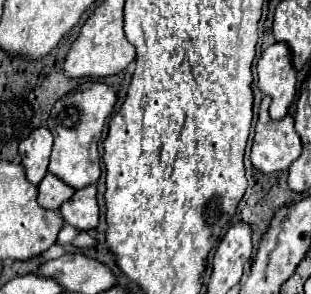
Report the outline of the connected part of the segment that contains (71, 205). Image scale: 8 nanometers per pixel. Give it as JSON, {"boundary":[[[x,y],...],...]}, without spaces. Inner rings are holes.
{"boundary":[[[91,184],[83,190],[77,190],[73,198],[69,198],[59,208],[63,220],[79,230],[97,228],[99,222],[99,204],[97,204],[97,186]]]}

